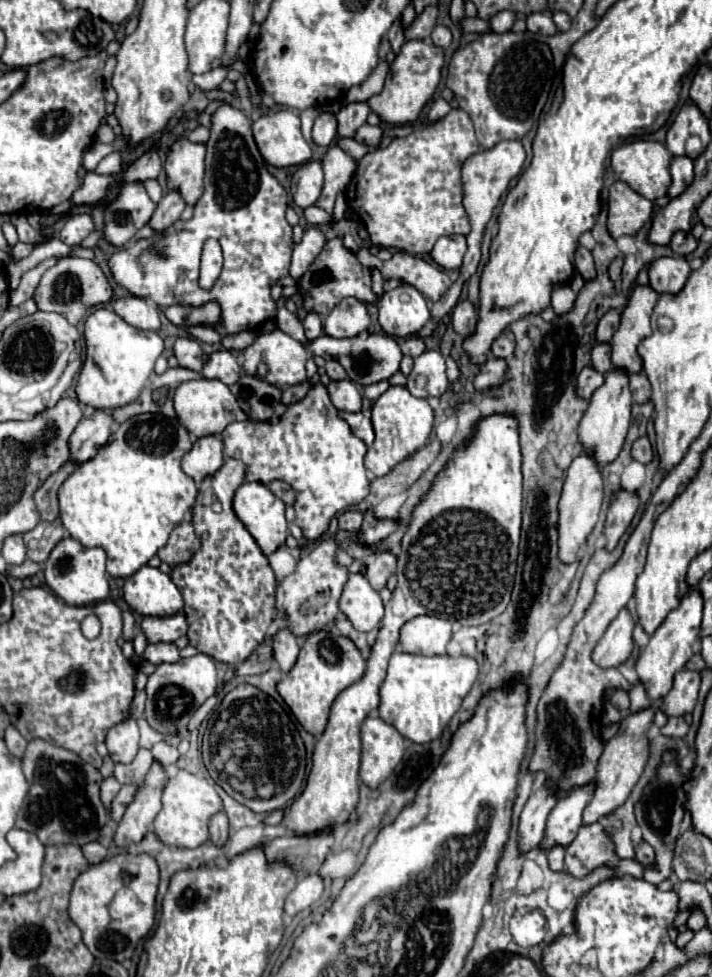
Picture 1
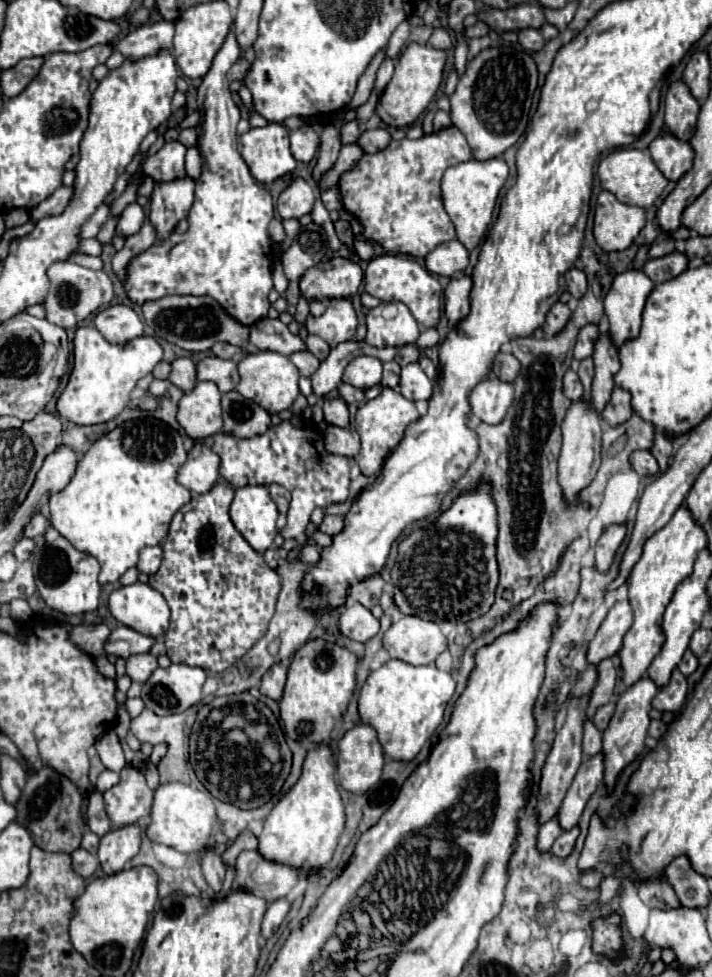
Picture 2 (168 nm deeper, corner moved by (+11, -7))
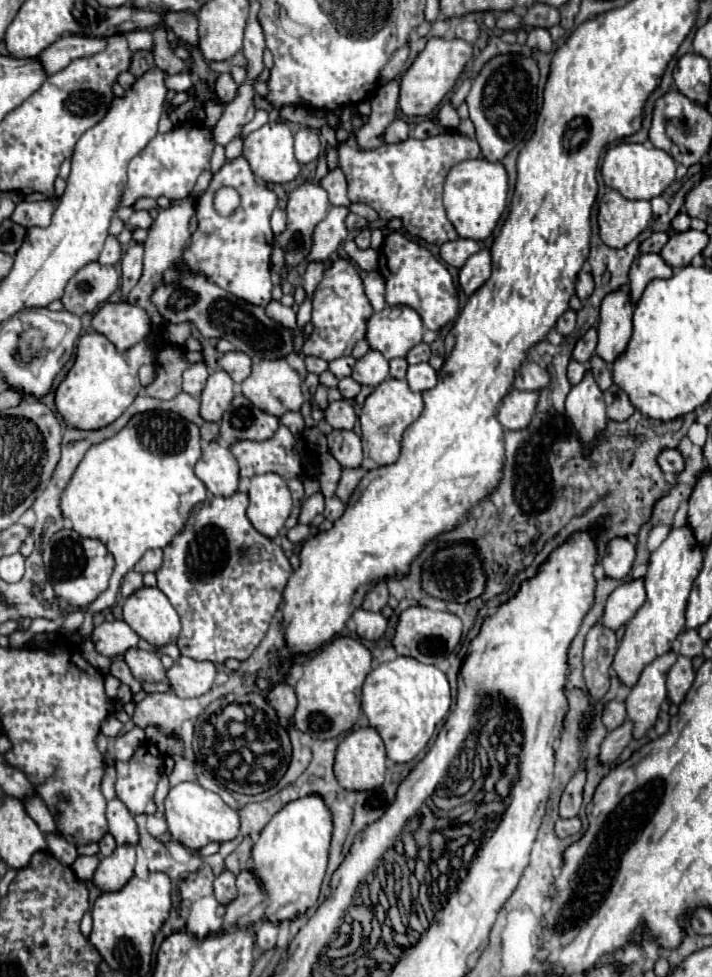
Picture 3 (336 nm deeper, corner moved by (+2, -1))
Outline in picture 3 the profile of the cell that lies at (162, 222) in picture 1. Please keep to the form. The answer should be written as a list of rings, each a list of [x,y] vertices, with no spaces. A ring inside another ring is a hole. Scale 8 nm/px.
[[[131,243],[129,249],[125,251],[123,259],[121,259],[121,267],[123,267],[121,291],[123,291],[123,297],[127,297],[129,291],[141,279],[141,273],[143,273],[143,255],[145,255],[143,245],[141,243]]]

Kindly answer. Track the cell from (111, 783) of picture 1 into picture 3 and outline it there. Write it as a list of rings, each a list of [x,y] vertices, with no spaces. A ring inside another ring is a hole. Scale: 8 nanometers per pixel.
[[[119,799],[107,803],[107,823],[109,823],[109,833],[115,837],[117,845],[123,843],[135,845],[139,841],[135,819]]]

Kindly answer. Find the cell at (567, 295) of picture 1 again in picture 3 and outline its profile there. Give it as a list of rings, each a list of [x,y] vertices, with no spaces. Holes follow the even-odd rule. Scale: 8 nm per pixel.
[[[567,309],[559,319],[557,319],[557,325],[555,325],[555,329],[563,335],[563,337],[567,337],[567,335],[571,335],[573,333],[573,329],[575,329],[575,311],[573,309]]]

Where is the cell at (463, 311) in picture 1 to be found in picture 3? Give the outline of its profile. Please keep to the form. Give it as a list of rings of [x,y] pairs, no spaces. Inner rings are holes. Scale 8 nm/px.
[[[481,249],[477,255],[469,257],[459,271],[459,285],[467,297],[471,297],[491,275],[491,257],[487,249]]]

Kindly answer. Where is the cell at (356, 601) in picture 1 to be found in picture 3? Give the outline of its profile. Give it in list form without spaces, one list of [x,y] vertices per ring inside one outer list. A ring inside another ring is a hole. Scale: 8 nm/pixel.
[[[355,609],[353,621],[357,625],[359,637],[369,639],[369,641],[381,639],[387,629],[387,619],[381,613],[369,613],[365,609]]]

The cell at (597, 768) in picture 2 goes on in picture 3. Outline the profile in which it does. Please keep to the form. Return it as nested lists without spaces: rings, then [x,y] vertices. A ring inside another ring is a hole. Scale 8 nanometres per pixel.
[[[625,721],[621,727],[613,729],[601,743],[601,751],[599,751],[599,757],[597,761],[601,765],[609,765],[613,763],[621,751],[627,747],[627,743],[631,741],[631,729],[633,729],[633,723],[631,721]]]

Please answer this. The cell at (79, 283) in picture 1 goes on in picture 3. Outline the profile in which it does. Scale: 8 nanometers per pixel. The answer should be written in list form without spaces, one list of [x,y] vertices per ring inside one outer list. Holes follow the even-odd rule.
[[[97,261],[81,267],[65,285],[65,293],[61,297],[65,311],[81,317],[85,313],[93,313],[101,303],[105,303],[111,293],[119,287],[119,275],[115,267],[101,265]]]

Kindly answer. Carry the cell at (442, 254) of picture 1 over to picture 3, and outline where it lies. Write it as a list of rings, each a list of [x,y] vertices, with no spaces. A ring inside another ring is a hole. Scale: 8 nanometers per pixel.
[[[459,237],[459,239],[455,239],[455,241],[449,241],[449,243],[443,243],[443,245],[441,245],[441,259],[443,259],[447,265],[459,269],[459,267],[463,267],[465,261],[467,261],[473,253],[477,253],[479,249],[481,249],[481,247],[479,247],[477,241]]]

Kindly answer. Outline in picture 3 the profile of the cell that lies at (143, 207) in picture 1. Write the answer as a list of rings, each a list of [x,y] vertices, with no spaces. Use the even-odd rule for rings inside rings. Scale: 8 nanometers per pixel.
[[[135,211],[135,213],[131,215],[131,219],[127,221],[127,225],[129,225],[131,229],[149,229],[151,223],[153,223],[153,219],[151,219],[149,211]]]

